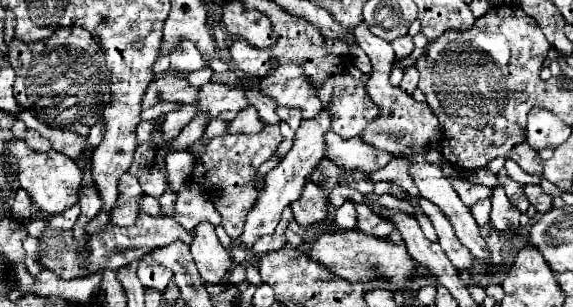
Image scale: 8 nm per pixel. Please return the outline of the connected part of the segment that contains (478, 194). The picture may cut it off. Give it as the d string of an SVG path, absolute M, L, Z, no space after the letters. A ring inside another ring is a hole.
M449 164L443 166L443 168L445 168L445 178L451 178L453 190L457 190L459 198L461 198L467 206L473 206L475 202L491 196L491 188L481 186L481 184L473 184L473 182L469 182L469 180L457 180L457 178L455 178L457 174L449 170Z

